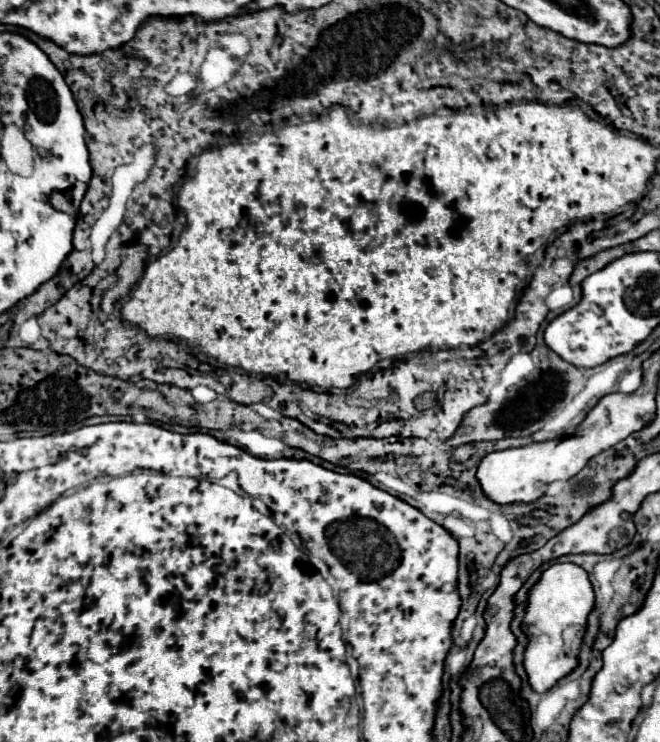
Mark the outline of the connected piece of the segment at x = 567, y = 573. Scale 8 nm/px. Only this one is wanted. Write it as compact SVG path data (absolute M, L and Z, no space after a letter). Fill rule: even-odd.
M554 563L550 569L546 569L540 577L540 581L532 587L530 595L528 595L528 607L526 607L526 617L524 617L524 625L526 631L530 635L530 643L528 649L524 653L524 667L530 679L530 685L534 691L544 693L548 689L554 687L556 681L560 681L562 677L570 675L580 659L580 643L584 637L584 631L580 631L568 653L564 651L564 629L576 623L584 623L590 615L590 611L594 609L594 589L592 583L588 579L588 573L574 565L574 563Z

